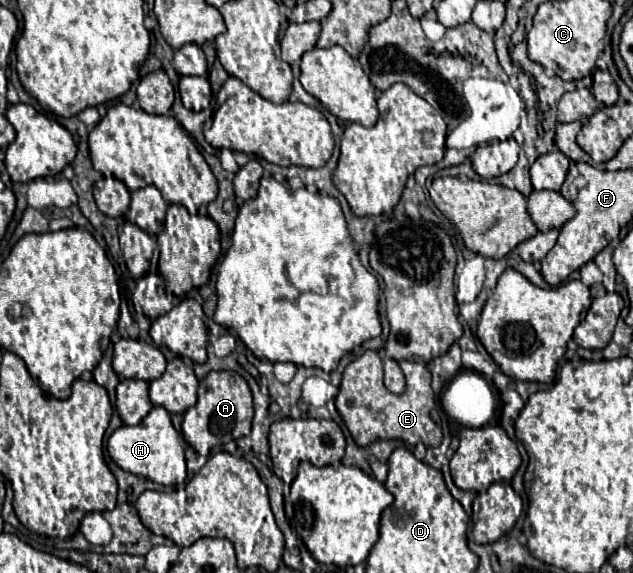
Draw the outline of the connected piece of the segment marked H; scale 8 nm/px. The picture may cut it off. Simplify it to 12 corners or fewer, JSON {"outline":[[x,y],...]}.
{"outline":[[153,406],[117,428],[107,452],[163,486],[187,477],[182,436]]}

